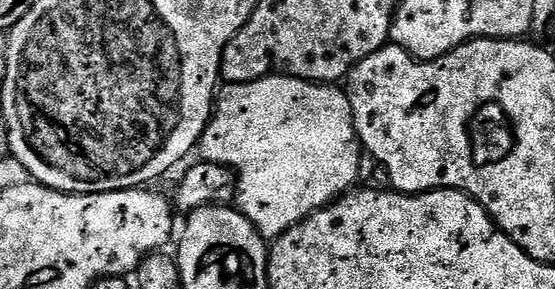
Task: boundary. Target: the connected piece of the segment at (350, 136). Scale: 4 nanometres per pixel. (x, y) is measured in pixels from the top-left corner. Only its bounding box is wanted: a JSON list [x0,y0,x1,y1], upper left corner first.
[198,74,362,240]

